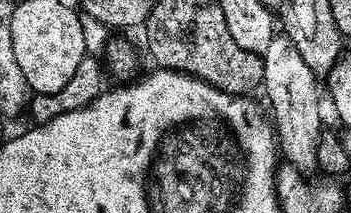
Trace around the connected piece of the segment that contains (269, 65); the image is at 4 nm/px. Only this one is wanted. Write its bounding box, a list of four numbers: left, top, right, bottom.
[262,35,323,175]

